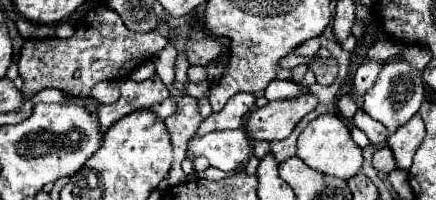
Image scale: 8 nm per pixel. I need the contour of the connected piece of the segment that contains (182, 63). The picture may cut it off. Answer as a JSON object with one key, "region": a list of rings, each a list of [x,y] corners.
{"region":[[[179,51],[177,63],[175,63],[175,73],[177,73],[177,81],[179,81],[181,85],[187,85],[187,83],[189,83],[189,79],[187,79],[187,69],[189,69],[187,57],[183,55],[183,51]]]}

